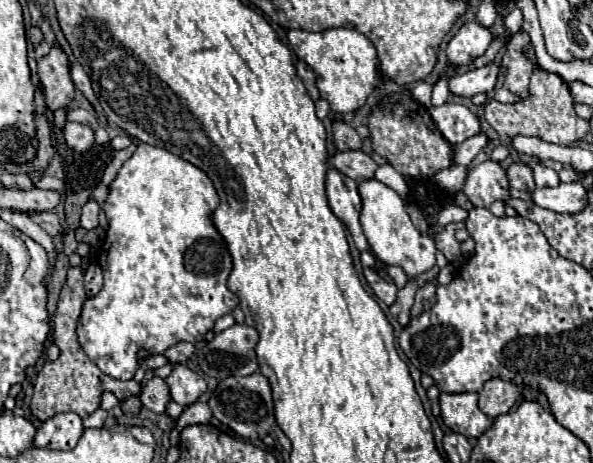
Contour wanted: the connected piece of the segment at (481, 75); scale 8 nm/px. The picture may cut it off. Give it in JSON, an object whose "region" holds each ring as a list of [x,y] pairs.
{"region":[[[491,61],[485,67],[471,69],[463,75],[457,75],[449,81],[449,91],[459,97],[473,97],[477,93],[489,93],[495,89],[499,77],[499,65]]]}

